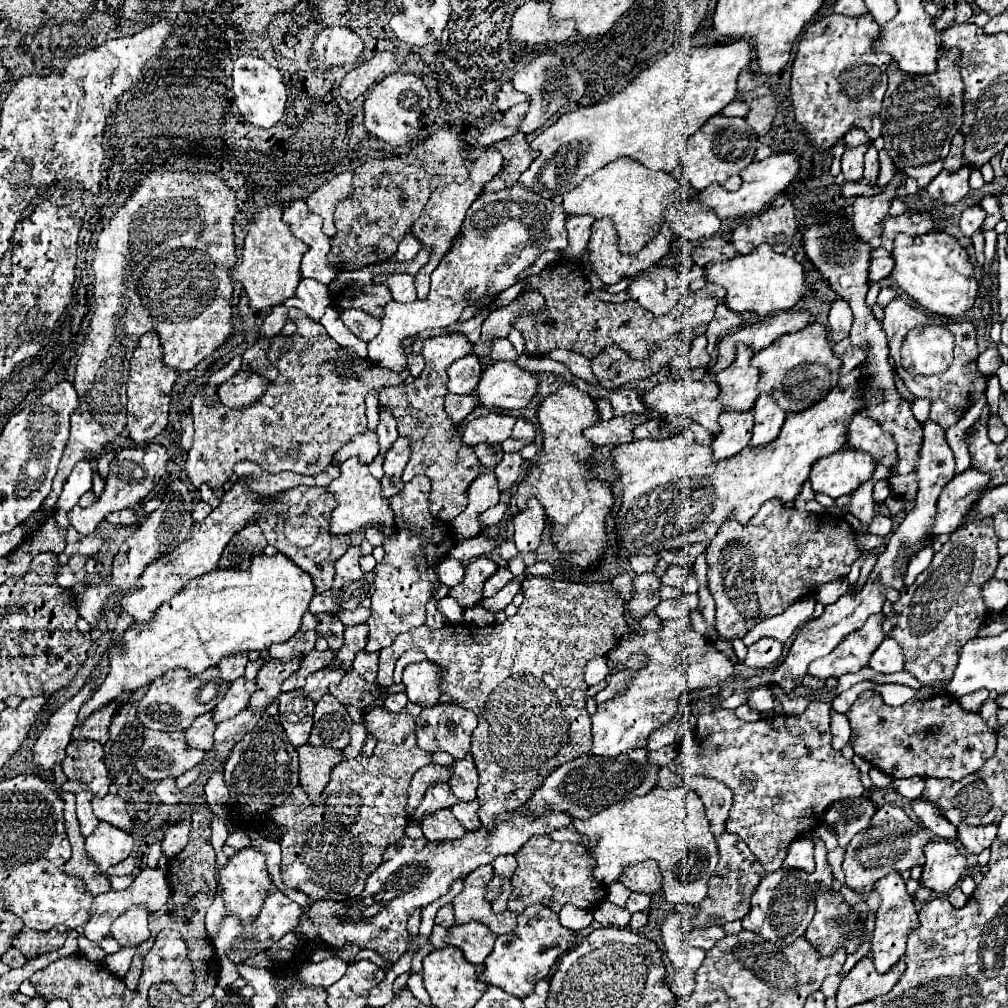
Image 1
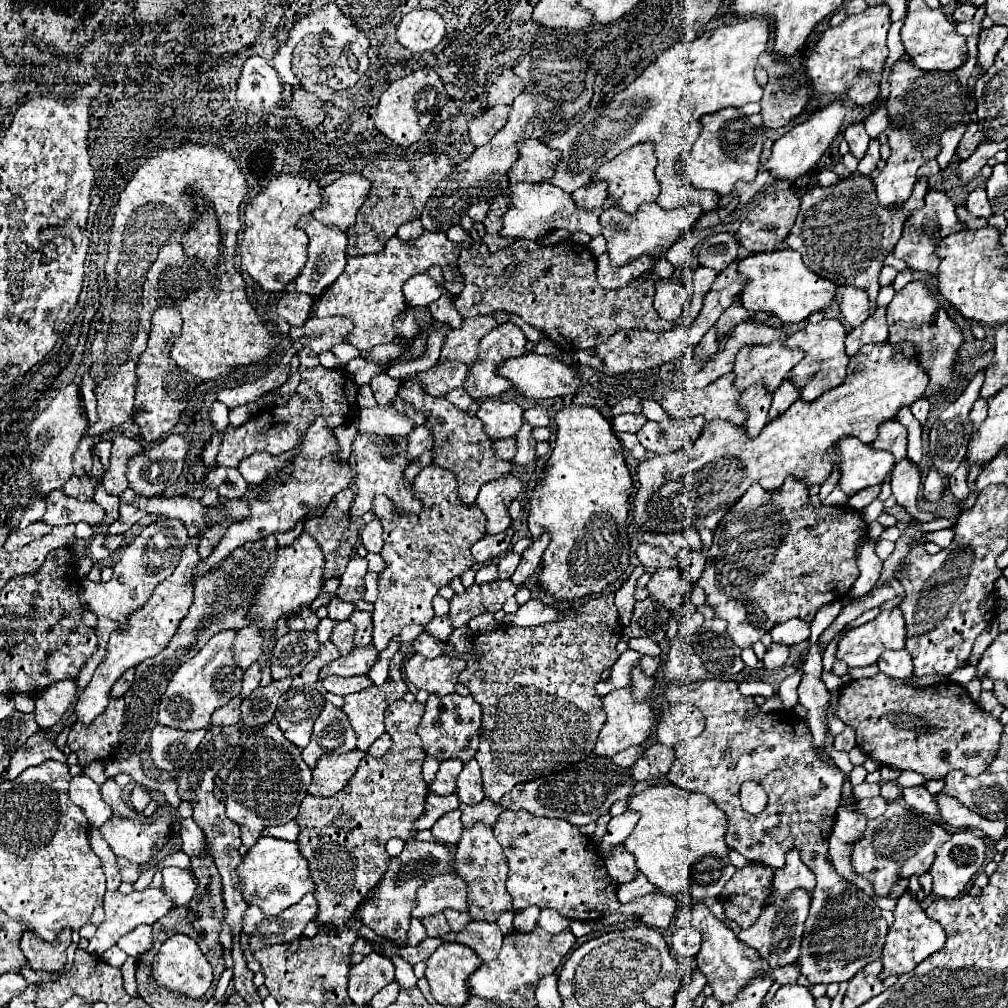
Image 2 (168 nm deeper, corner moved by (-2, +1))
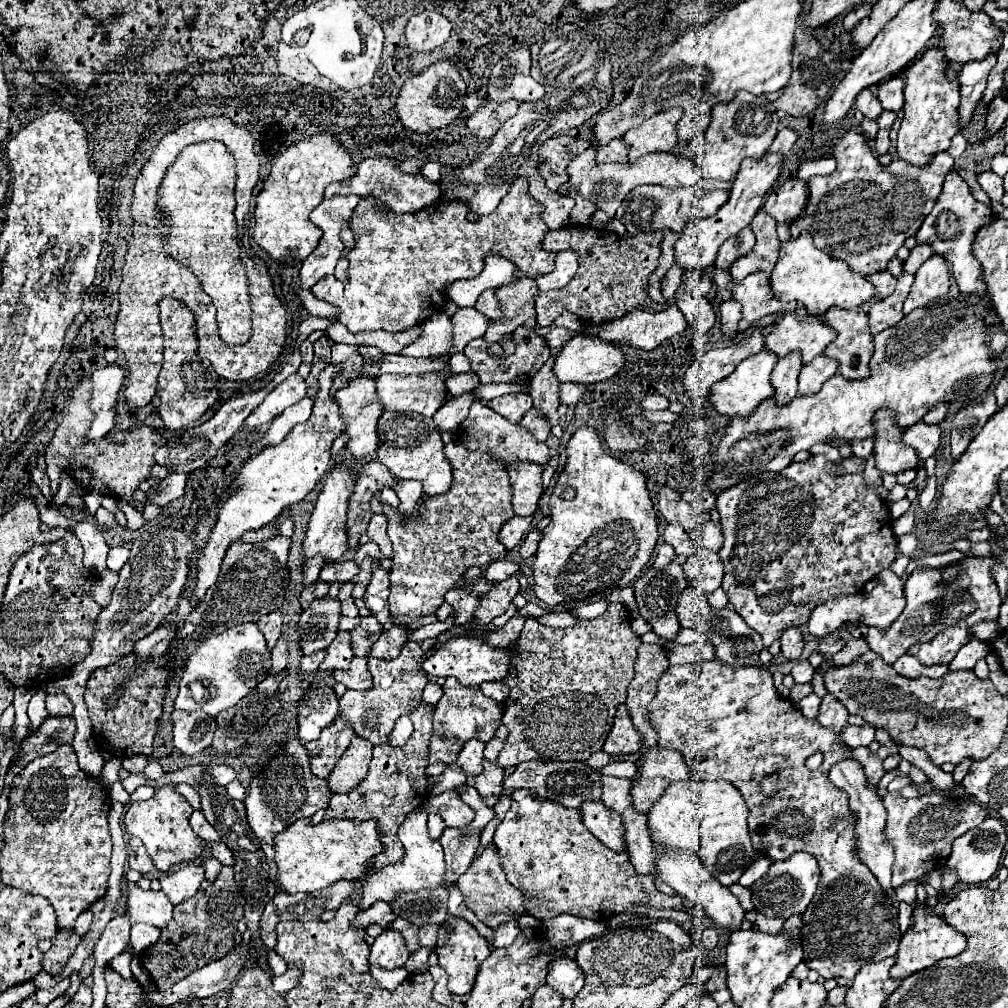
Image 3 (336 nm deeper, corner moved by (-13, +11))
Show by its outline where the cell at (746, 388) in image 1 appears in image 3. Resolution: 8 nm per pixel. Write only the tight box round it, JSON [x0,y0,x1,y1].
[765,307,837,362]

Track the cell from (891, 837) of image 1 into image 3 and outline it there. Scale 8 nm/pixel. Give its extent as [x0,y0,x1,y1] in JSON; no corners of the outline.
[883,792,989,888]

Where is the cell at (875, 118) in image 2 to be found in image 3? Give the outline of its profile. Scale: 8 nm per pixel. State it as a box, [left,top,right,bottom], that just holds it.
[877,76,903,112]

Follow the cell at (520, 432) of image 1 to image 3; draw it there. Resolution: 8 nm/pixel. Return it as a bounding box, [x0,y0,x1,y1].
[561,382,587,404]

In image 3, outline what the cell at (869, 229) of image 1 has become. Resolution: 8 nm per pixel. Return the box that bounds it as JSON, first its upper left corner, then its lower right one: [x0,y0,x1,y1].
[897,46,959,166]

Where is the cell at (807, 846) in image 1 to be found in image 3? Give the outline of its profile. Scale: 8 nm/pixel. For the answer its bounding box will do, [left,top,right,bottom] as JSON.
[749,852,819,918]

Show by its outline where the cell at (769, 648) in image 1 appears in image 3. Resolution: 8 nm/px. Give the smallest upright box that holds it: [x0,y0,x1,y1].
[781,628,805,660]

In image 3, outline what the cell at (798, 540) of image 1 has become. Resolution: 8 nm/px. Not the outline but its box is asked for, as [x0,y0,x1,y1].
[717,454,897,648]

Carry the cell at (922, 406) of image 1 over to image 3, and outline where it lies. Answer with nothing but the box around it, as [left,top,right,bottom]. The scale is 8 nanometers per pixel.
[923,404,949,424]

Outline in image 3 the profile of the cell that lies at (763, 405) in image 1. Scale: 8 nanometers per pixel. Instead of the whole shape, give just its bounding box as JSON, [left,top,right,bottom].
[799,356,839,394]

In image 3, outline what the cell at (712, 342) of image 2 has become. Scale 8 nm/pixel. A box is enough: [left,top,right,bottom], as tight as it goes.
[719,298,741,338]

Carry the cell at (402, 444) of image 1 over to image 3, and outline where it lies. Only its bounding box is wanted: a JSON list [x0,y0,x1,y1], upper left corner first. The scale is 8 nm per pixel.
[435,392,475,432]

